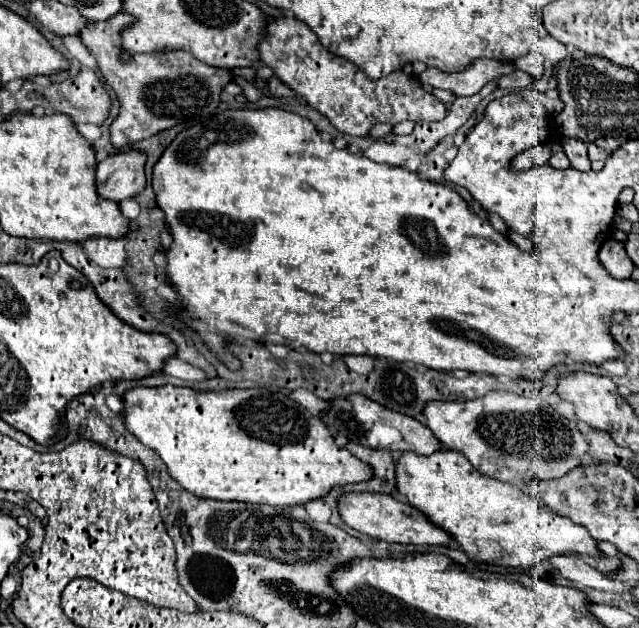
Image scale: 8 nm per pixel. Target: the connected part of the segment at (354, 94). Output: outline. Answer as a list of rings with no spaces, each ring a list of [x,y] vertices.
[[[277,18],[277,20],[271,20],[267,26],[265,26],[265,38],[261,38],[259,42],[259,60],[269,66],[275,76],[287,84],[297,96],[305,98],[305,102],[319,110],[323,116],[329,118],[329,122],[343,134],[351,134],[351,136],[369,136],[369,130],[375,126],[375,124],[399,124],[403,120],[411,120],[411,122],[437,122],[441,118],[445,118],[447,114],[447,108],[443,102],[439,102],[431,92],[425,92],[421,88],[421,82],[417,76],[409,76],[405,74],[403,70],[395,70],[391,72],[389,76],[381,78],[381,80],[369,80],[355,64],[331,54],[327,48],[321,46],[321,42],[317,40],[317,36],[311,32],[311,28],[297,20],[297,18]]]

